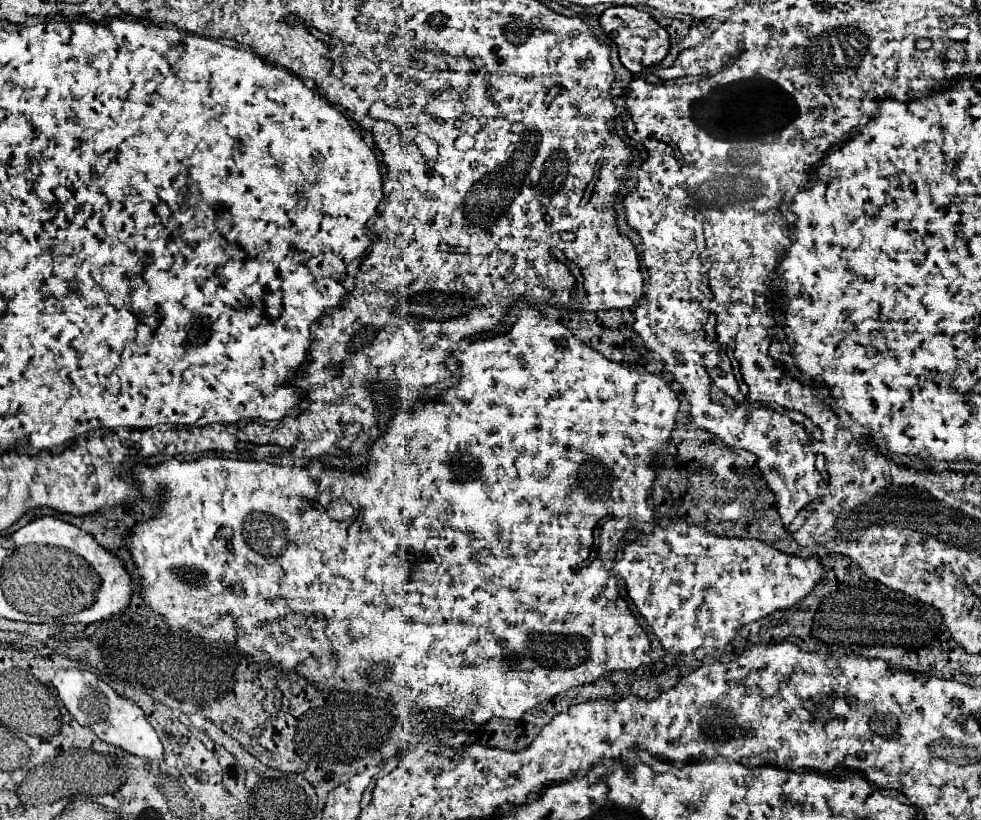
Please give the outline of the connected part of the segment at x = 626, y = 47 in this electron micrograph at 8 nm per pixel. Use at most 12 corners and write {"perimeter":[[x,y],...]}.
{"perimeter":[[607,7],[599,21],[615,33],[631,73],[659,63],[669,33],[647,11]]}

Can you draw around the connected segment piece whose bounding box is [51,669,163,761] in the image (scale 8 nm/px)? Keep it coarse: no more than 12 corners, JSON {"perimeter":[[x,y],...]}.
{"perimeter":[[61,669],[65,709],[101,741],[163,759],[143,711],[95,673]]}

